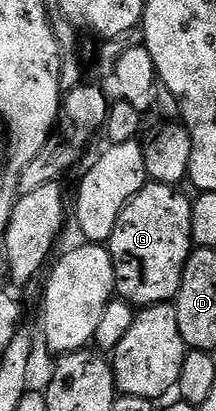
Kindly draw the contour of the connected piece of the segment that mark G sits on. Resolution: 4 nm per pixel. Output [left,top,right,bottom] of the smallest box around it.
[106,181,194,309]

